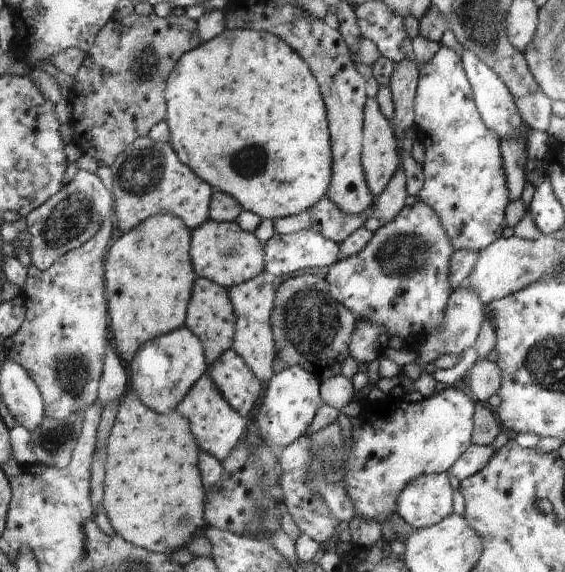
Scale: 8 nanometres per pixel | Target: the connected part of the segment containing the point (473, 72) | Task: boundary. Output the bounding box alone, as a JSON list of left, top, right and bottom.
[462,49,523,139]

